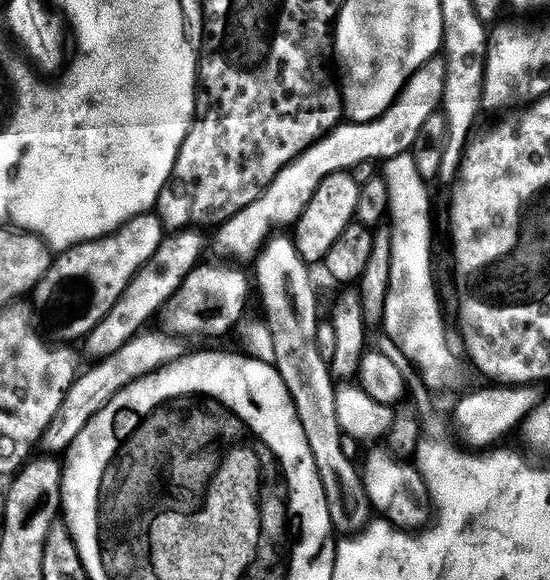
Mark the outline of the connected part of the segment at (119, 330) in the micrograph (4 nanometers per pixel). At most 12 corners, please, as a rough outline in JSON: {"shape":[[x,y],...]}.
{"shape":[[199,230],[170,233],[82,341],[112,356],[158,317],[203,256]]}

